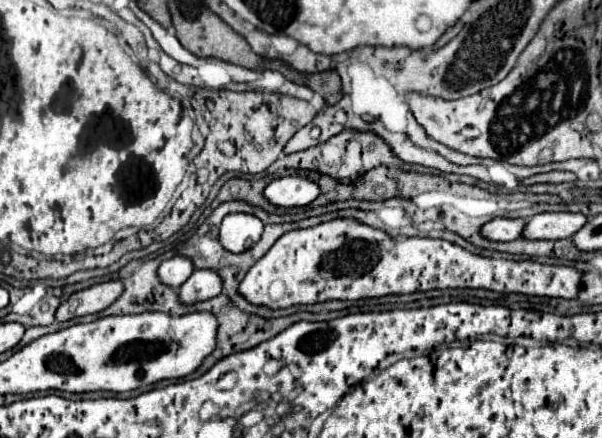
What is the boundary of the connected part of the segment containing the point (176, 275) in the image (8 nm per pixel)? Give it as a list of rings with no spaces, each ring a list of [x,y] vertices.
[[[176,255],[168,261],[164,261],[158,269],[158,277],[162,279],[162,283],[166,283],[172,289],[178,289],[194,271],[194,263],[190,257],[184,255]]]

